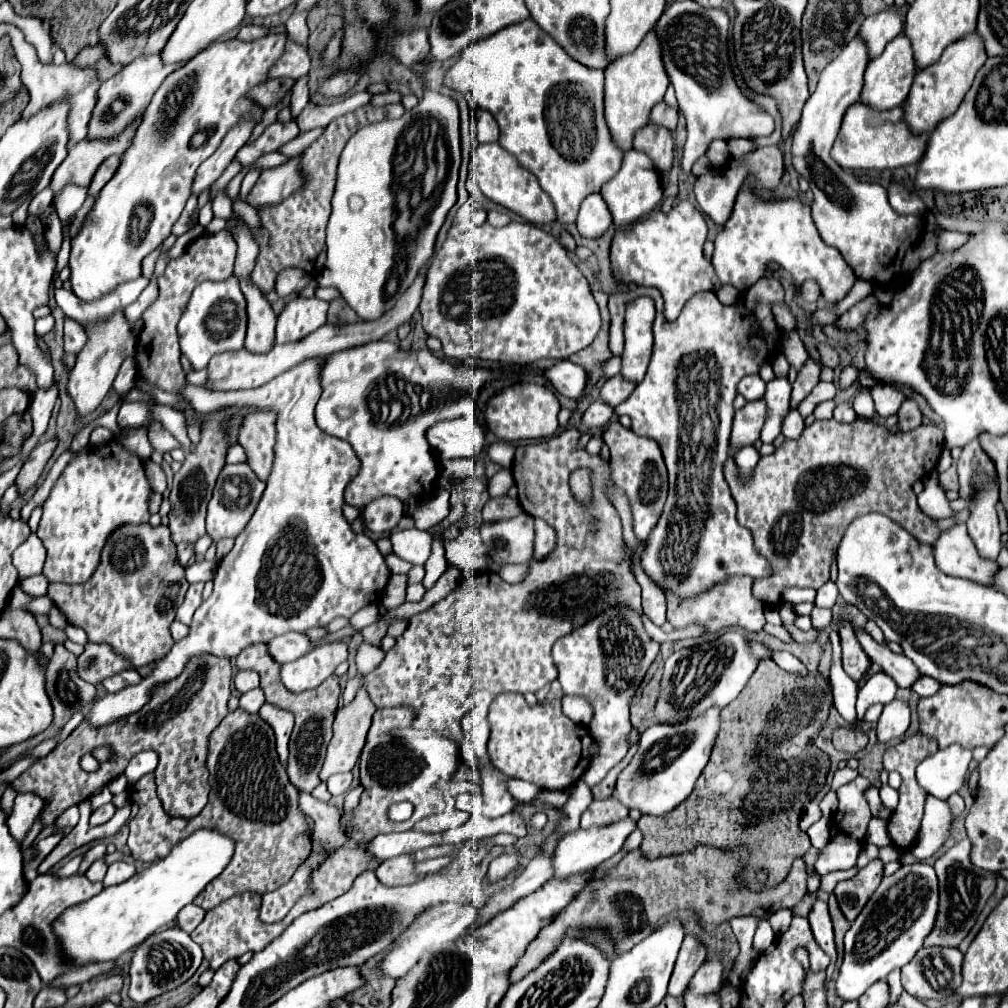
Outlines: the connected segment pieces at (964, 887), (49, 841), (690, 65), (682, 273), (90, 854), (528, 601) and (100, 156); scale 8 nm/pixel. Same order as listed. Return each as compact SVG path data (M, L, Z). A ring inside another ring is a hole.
M963 839L935 861L935 871L939 877L939 921L935 925L935 933L931 933L931 937L927 937L925 947L929 947L929 945L957 947L961 943L961 939L975 925L981 909L985 907L985 901L995 891L995 875L975 867L969 859L969 853L971 853L971 841Z
M54 833L44 839L33 843L29 849L23 851L23 877L25 881L33 881L37 877L39 863L47 857L49 851L55 847L63 838L62 833Z
M679 1L669 5L653 29L661 43L667 77L675 87L679 111L687 121L687 143L681 161L681 169L687 175L691 175L691 167L705 155L713 139L761 137L769 135L775 127L773 117L743 97L733 81L729 57L725 55L727 29L729 17L723 13L723 9L705 9L695 1Z
M681 201L669 215L657 211L651 217L615 233L611 243L611 267L618 287L629 283L657 287L665 299L665 315L671 321L679 315L685 301L699 291L717 291L719 279L713 265L703 257L703 243L707 239L707 223L689 201Z
M97 843L95 847L91 847L91 849L85 853L85 859L83 859L81 867L79 867L79 873L85 873L85 871L91 867L91 863L97 861L97 859L101 859L101 857L105 857L105 853L107 853L107 845L105 845L105 843Z
M571 427L571 429L567 429L565 433L555 435L555 437L551 437L551 439L545 439L545 441L539 441L539 443L533 443L533 445L525 445L525 447L519 445L519 447L517 447L517 453L515 453L515 459L513 459L513 467L511 467L513 477L515 477L515 483L517 483L517 489L519 489L519 503L521 503L521 507L523 507L529 515L543 517L543 519L555 529L555 533L557 533L555 549L553 549L545 559L541 559L541 561L533 557L533 559L529 561L529 573L525 575L525 579L523 579L521 583L511 585L511 583L503 581L503 579L501 579L497 573L493 573L493 571L479 571L479 573L475 573L475 575L463 577L463 579L459 581L459 585L457 585L445 599L441 599L439 603L435 603L431 609L427 609L427 611L423 611L423 613L411 617L411 619L409 619L409 625L407 625L407 629L405 629L405 633L403 633L401 637L397 637L395 647L393 647L391 651L387 651L385 659L381 661L381 665L379 665L375 671L371 671L369 675L363 677L363 683L367 685L367 691L369 691L369 695L371 695L371 701L373 701L377 707L399 707L399 705L411 707L411 709L417 713L417 717L413 719L413 727L415 727L415 729L435 729L435 731L451 729L451 731L459 731L459 729L461 729L461 719L463 719L473 707L487 707L487 705L491 703L491 699L493 699L497 693L509 691L509 689L523 689L523 693L527 693L527 691L537 693L541 687L545 687L547 683L555 681L555 679L557 679L557 673L555 673L555 665L553 665L553 659L551 659L551 647L553 647L553 643L555 643L559 637L571 633L573 629L583 627L587 621L591 621L593 617L597 617L597 615L603 613L605 609L617 607L617 605L631 607L631 609L635 609L637 613L641 613L645 631L647 631L651 637L655 637L655 641L658 643L667 641L674 642L703 635L703 629L693 627L693 625L691 625L691 629L674 630L670 634L663 633L663 629L655 627L647 617L643 617L643 611L641 611L641 587L639 587L639 583L637 583L637 579L635 579L635 575L633 575L633 571L631 571L631 563L639 563L639 561L641 561L641 551L643 551L643 547L637 547L637 549L631 549L631 547L629 547L633 559L627 559L627 555L623 553L621 521L619 521L617 509L613 507L613 503L611 503L609 497L607 497L607 487L613 485L613 479L611 479L611 461L609 461L609 459L603 459L601 455L589 455L585 449L579 449L579 447L577 447L577 439L579 439L579 431ZM577 467L589 467L589 469L595 471L595 513L585 511L585 509L573 499L573 495L571 495L571 489L569 489L569 475L571 475L571 471L577 469ZM593 515L595 515L595 519L597 519L595 525L591 523L591 517L593 517Z
M139 119L123 131L117 139L111 141L79 141L79 145L73 145L63 159L63 163L53 173L53 179L49 183L51 191L57 195L67 185L79 185L87 187L91 183L91 177L95 175L95 169L107 159L109 155L121 155L123 149L127 149L127 141L131 141L131 133L135 133L135 125L139 125Z

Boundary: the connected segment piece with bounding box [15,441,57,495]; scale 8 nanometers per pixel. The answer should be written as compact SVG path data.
M53 441L41 443L41 445L37 445L29 453L29 457L25 459L25 463L23 463L23 467L21 467L21 471L19 471L17 479L15 479L15 485L17 485L17 493L19 495L23 495L29 487L33 487L37 483L37 479L41 477L41 473L45 469L45 463L49 461L55 445L57 443L53 443Z

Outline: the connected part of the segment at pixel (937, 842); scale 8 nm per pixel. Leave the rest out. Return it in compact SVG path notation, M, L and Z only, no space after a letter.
M927 795L919 836L911 849L913 857L917 861L931 857L949 837L949 831L951 831L949 805L937 797Z

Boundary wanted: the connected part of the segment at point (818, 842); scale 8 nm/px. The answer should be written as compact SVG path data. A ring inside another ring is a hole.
M822 815L821 819L806 831L813 847L822 849L826 846L828 843L828 836L830 839L830 825L830 819Z

